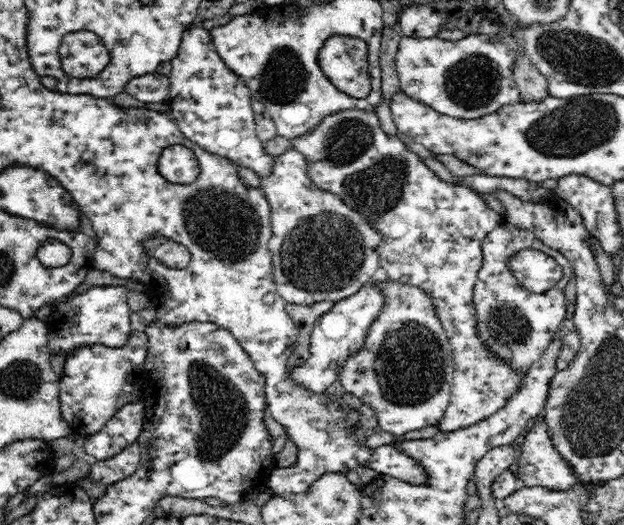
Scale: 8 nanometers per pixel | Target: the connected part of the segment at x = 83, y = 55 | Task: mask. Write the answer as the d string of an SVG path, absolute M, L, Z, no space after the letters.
M79 30L63 36L59 46L61 66L67 77L87 81L109 66L110 51L93 32Z

